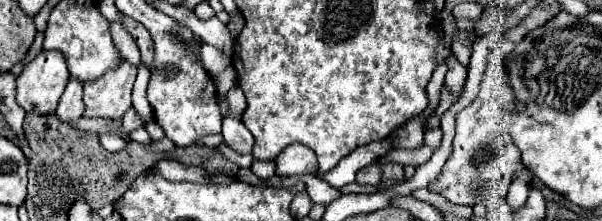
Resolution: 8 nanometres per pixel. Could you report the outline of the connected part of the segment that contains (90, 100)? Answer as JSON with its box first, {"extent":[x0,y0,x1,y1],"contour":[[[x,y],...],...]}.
{"extent":[85,59,137,119],"contour":[[[127,59],[99,79],[85,85],[85,117],[121,119],[131,109],[131,91],[137,77],[137,67]]]}

